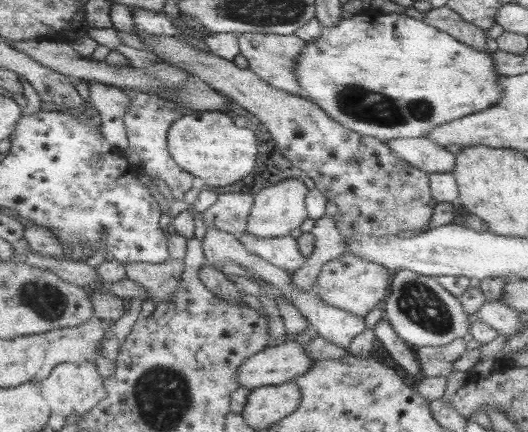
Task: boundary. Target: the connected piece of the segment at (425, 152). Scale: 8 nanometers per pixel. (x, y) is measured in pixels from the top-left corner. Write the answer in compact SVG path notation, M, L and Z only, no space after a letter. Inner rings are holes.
M395 138L385 143L399 159L416 166L429 174L449 173L454 168L457 158L446 148L437 146L429 138Z

